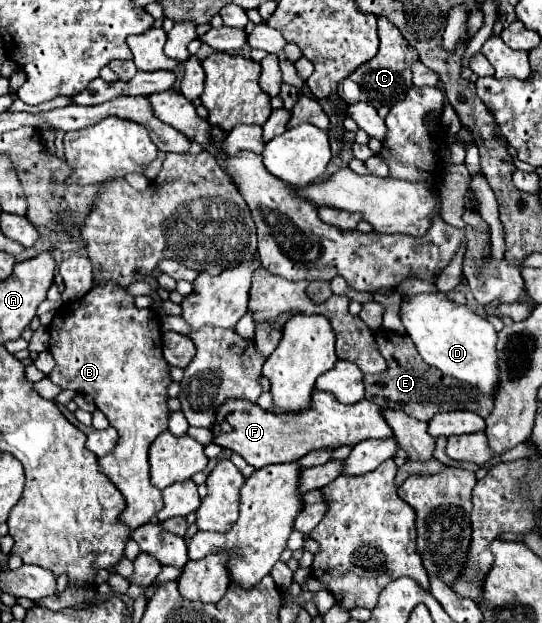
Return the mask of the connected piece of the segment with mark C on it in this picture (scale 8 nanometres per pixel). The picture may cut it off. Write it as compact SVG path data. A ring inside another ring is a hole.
M379 18L379 40L381 40L381 46L379 46L377 56L371 58L369 62L365 62L363 66L359 66L353 74L349 74L339 84L337 92L347 104L367 102L375 108L393 106L395 102L401 102L405 98L407 90L413 86L413 82L411 82L411 64L417 62L417 54L387 18Z

